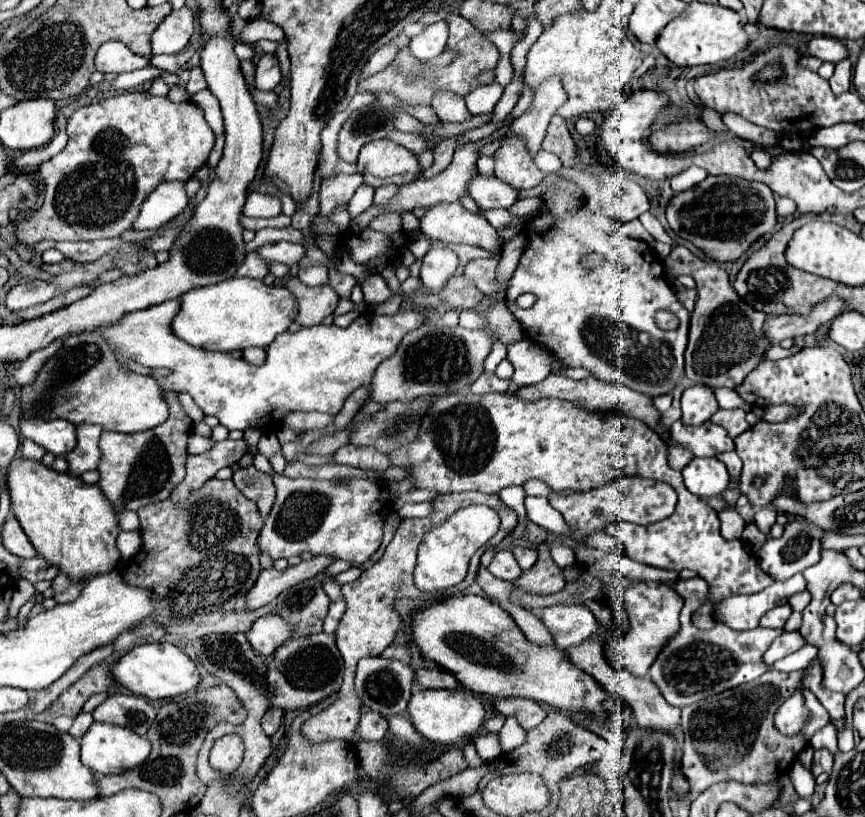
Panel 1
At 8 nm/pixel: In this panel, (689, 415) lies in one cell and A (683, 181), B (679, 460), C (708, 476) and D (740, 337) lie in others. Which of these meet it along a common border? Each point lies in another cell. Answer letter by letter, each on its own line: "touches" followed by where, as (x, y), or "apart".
A: apart
B: apart
C: apart
D: touches (702, 385)

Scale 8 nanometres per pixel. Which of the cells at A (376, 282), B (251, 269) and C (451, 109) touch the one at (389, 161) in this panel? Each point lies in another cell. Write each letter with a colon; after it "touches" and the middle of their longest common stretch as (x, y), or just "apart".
A: apart
B: apart
C: apart

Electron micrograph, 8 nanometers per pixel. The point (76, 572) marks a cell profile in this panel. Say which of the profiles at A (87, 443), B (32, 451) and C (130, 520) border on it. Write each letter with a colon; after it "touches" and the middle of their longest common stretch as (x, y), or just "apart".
A: touches (73, 475)
B: touches (30, 458)
C: touches (118, 523)

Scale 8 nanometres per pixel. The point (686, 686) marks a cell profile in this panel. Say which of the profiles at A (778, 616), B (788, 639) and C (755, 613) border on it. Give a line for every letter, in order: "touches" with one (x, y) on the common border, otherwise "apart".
A: touches (770, 628)
B: touches (768, 648)
C: touches (734, 628)

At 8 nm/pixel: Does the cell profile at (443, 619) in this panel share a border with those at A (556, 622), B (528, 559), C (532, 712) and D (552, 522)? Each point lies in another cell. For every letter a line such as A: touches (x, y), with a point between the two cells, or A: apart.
A: touches (558, 648)
B: apart
C: touches (521, 697)
D: apart

